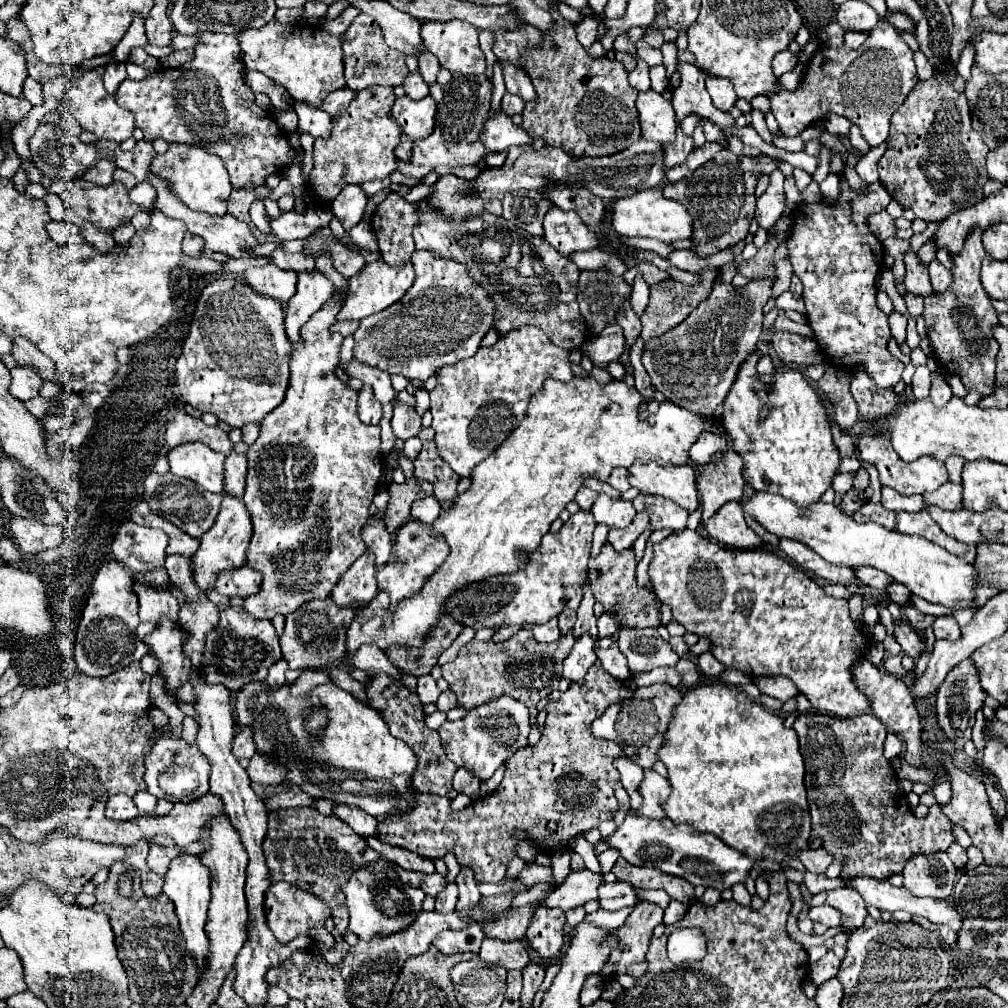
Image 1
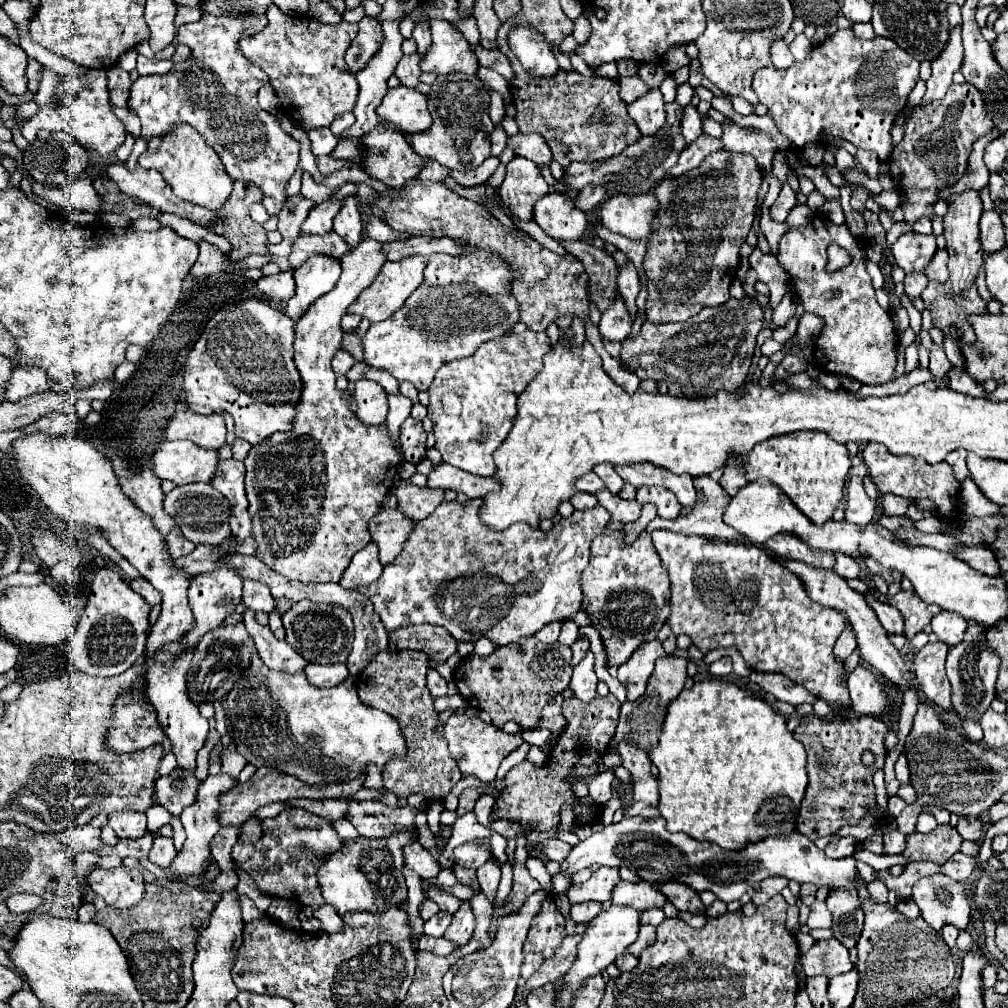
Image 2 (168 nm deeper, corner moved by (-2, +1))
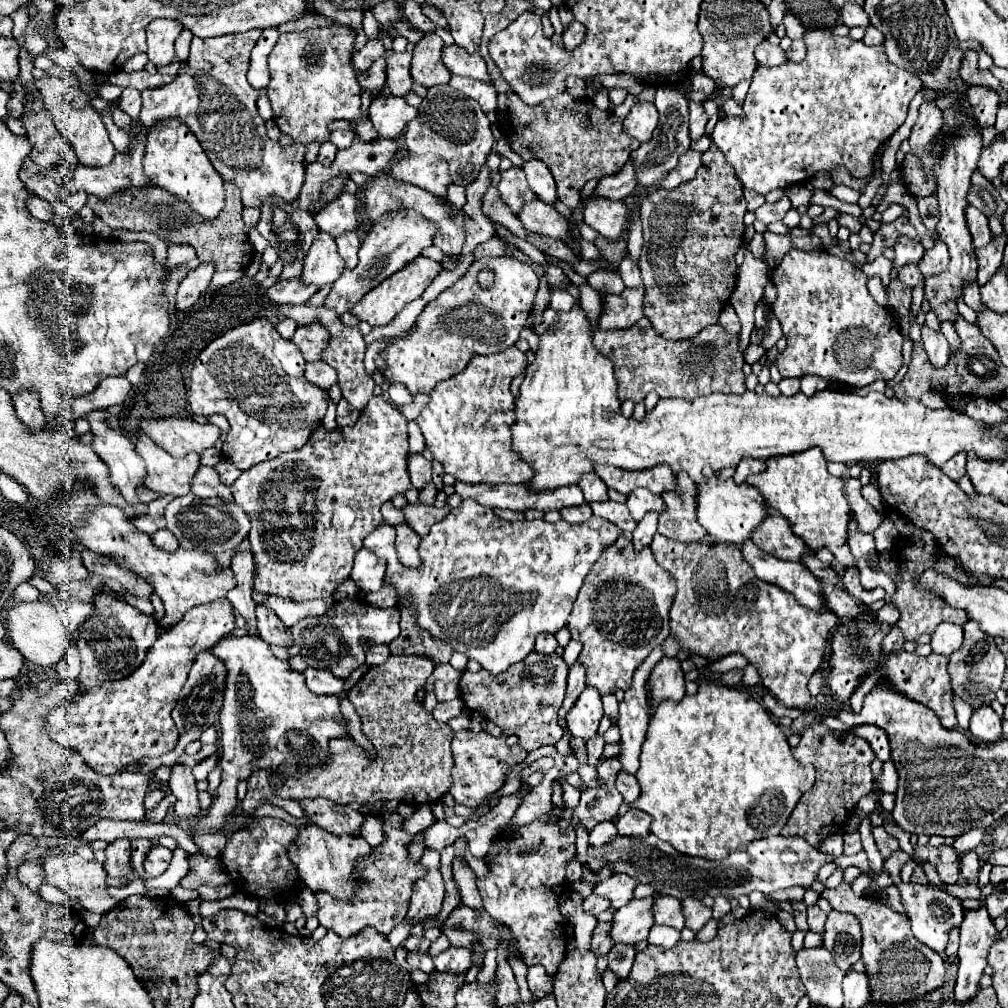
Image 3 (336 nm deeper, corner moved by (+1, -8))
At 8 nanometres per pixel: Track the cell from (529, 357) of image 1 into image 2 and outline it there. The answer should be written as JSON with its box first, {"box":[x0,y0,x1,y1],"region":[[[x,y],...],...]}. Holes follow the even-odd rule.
{"box":[428,329,550,477],"region":[[[526,329],[524,333],[506,333],[498,339],[492,339],[484,343],[474,355],[454,359],[442,369],[438,369],[432,385],[430,385],[430,403],[428,403],[428,417],[434,423],[434,437],[436,437],[436,449],[442,453],[444,463],[454,465],[462,471],[480,475],[480,477],[490,477],[494,475],[494,461],[492,453],[496,447],[506,439],[510,433],[514,419],[518,415],[518,397],[526,389],[526,385],[536,377],[536,373],[542,369],[542,357],[550,351],[550,339],[548,335],[534,333],[532,329]]]}

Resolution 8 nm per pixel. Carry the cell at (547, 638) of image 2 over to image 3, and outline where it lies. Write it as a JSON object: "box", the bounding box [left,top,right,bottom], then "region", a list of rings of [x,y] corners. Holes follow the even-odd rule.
{"box":[535,632,557,654],"region":[[[543,632],[543,634],[537,636],[537,642],[535,642],[535,650],[537,652],[541,652],[541,654],[553,654],[555,648],[557,648],[557,640],[555,640],[553,634]]]}

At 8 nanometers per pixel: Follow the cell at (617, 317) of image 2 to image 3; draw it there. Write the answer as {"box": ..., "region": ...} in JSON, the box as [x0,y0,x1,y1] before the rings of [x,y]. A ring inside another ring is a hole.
{"box":[599,288,645,330],"region":[[[625,288],[623,294],[609,294],[607,308],[599,318],[599,330],[613,330],[613,328],[631,328],[639,322],[643,314],[643,296],[645,288]]]}

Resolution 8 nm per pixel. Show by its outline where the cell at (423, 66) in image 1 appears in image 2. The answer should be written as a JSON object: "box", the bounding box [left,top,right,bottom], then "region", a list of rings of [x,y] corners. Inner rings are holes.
{"box":[414,19,432,57],"region":[[[422,19],[416,23],[416,29],[414,29],[414,41],[418,45],[418,55],[420,57],[426,57],[426,49],[430,49],[432,45],[432,39],[430,39],[430,29],[428,29],[428,19]]]}

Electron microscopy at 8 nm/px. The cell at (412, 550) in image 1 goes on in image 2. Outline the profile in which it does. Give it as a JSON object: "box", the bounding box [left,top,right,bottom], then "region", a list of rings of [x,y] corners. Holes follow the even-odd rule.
{"box":[356,499,610,645],"region":[[[470,499],[466,507],[456,501],[444,501],[438,505],[430,517],[414,523],[402,553],[384,567],[384,575],[380,575],[372,585],[356,589],[374,603],[388,633],[408,623],[432,623],[444,627],[452,637],[456,637],[456,641],[474,643],[480,635],[486,635],[496,645],[506,645],[520,637],[534,635],[544,625],[564,621],[580,611],[580,581],[590,561],[590,543],[610,521],[608,511],[602,509],[602,505],[588,511],[574,511],[570,517],[554,523],[550,531],[532,529],[526,523],[514,523],[506,531],[494,533],[478,519],[480,505],[482,499]]]}

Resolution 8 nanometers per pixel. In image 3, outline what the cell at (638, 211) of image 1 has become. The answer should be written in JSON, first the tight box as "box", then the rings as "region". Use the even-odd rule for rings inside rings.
{"box":[583,196,629,240],"region":[[[587,196],[583,200],[583,222],[593,230],[603,234],[605,238],[617,240],[629,226],[629,210],[623,202],[615,202],[609,198]]]}

